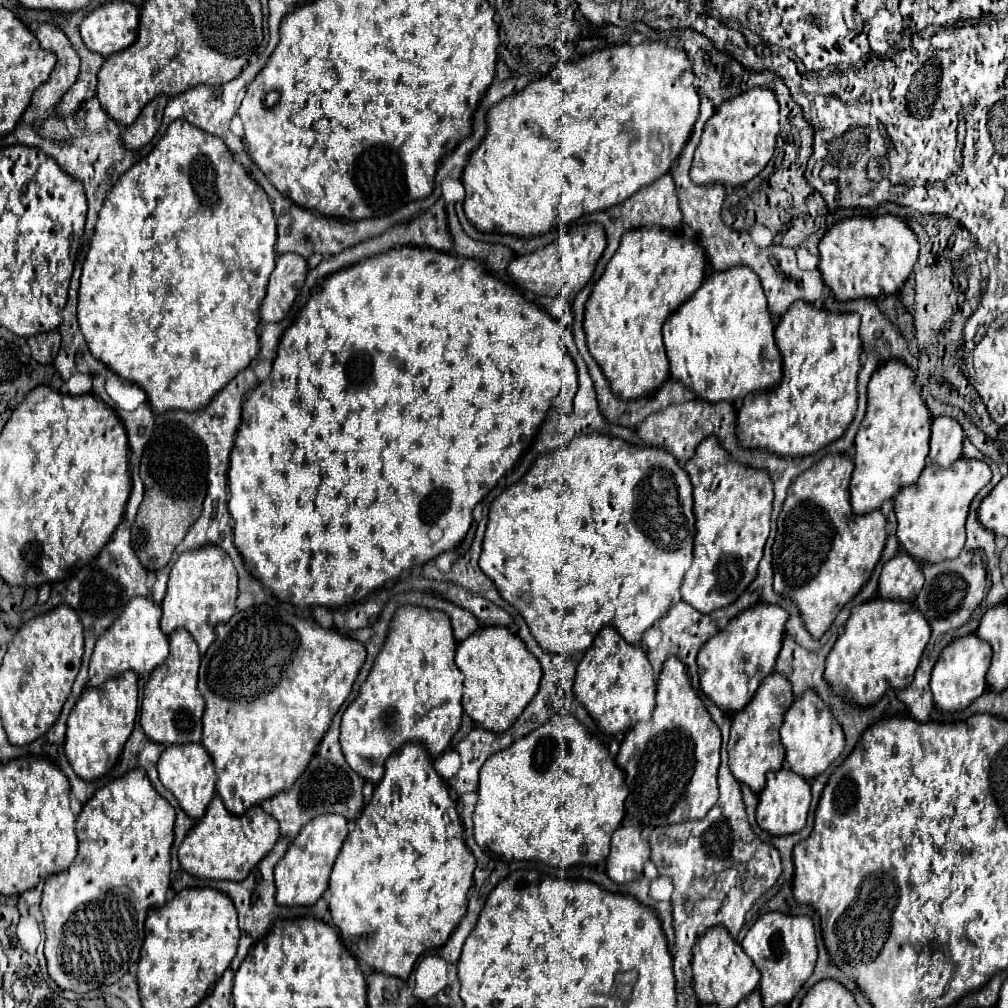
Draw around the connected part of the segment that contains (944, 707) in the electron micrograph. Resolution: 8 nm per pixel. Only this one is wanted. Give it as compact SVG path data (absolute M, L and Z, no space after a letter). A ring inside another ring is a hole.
M967 635L951 641L939 655L931 673L931 691L937 709L941 711L961 711L969 707L977 697L987 691L985 675L991 665L991 645L981 641L977 635Z

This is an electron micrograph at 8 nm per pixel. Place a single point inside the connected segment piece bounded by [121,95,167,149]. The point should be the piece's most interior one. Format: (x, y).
(141, 132)

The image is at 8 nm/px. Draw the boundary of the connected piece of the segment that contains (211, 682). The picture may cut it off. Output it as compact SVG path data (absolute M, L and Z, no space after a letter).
M259 605L259 607L251 607L247 611L237 611L231 617L231 621L217 625L217 641L201 657L201 669L199 669L199 691L201 691L203 699L205 699L201 745L209 751L211 759L215 763L215 771L217 771L215 789L217 789L219 797L223 799L223 803L227 805L229 813L243 815L247 809L251 809L255 805L261 805L265 799L271 799L277 793L283 793L283 791L287 791L287 789L291 789L295 785L295 781L301 777L301 773L305 771L305 767L313 759L313 755L317 751L317 745L321 743L323 735L327 733L327 729L331 725L333 715L339 711L339 707L349 697L363 661L365 661L363 643L359 643L355 639L349 639L349 637L343 637L335 629L325 629L319 623L313 623L313 619L297 619L291 613L273 609L269 605Z

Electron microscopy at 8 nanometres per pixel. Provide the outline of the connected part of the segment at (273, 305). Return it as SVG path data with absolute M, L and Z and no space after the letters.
M283 253L269 277L269 289L261 303L261 319L277 323L291 309L307 275L307 259L297 253Z

